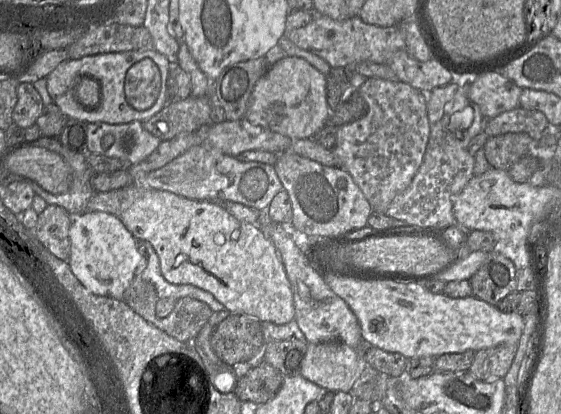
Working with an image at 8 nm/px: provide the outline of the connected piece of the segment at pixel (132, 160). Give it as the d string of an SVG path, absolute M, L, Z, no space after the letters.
M142 122L86 123L87 153L117 158L133 165L147 158L161 140L144 129Z

